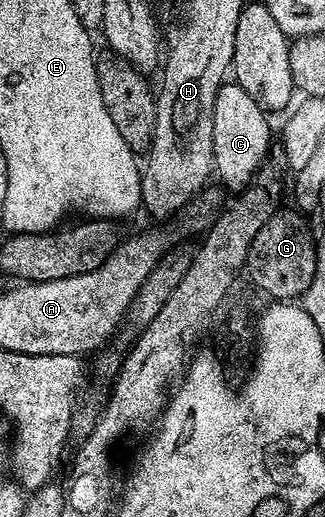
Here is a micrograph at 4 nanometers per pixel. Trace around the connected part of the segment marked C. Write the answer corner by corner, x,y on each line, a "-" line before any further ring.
226,82
217,91
213,111
213,166
216,175
221,175
222,182
232,190
244,189
260,170
269,152
268,118
266,109
259,107
255,98
237,83

